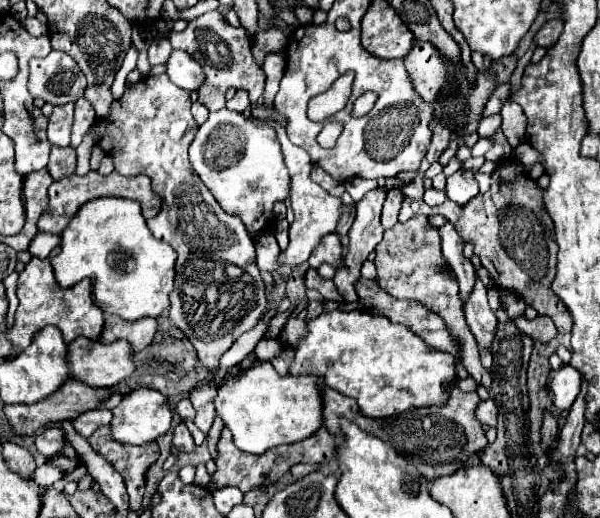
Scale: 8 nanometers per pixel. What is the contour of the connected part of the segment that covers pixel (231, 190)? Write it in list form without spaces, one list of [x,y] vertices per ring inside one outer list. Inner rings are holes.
[[[227,108],[210,112],[205,124],[199,126],[193,144],[189,146],[189,160],[197,176],[211,190],[223,210],[227,214],[239,216],[245,222],[247,232],[253,234],[267,230],[273,224],[273,204],[287,198],[289,172],[283,162],[279,140],[271,126],[255,126],[242,113]]]

